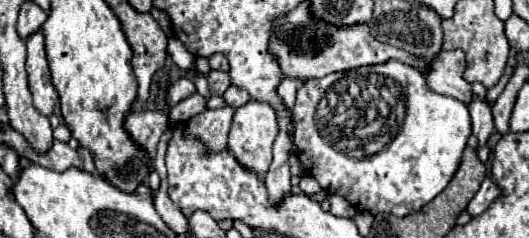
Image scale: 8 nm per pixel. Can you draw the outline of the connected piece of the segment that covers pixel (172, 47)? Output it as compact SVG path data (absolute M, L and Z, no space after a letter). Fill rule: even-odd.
M176 37L169 38L168 53L172 57L172 61L182 69L182 71L192 71L196 65L196 57L192 53L188 53L184 49L184 45L180 45L180 40Z

